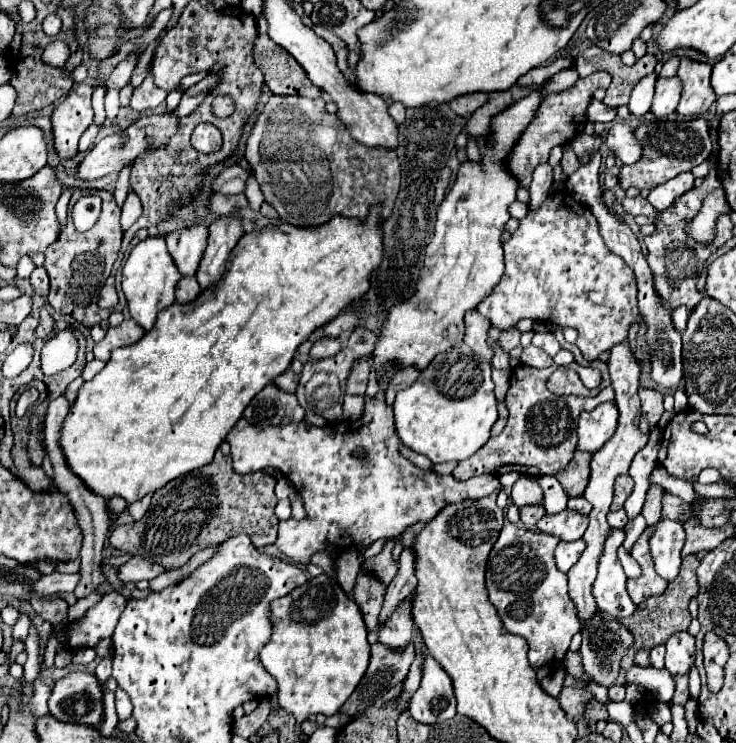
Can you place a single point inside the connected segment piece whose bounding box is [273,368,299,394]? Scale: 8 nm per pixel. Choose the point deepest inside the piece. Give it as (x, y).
(288, 381)

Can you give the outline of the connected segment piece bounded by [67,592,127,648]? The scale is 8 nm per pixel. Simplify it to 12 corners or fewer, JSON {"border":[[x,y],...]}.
{"border":[[105,594],[69,624],[73,648],[95,648],[111,636],[127,600]]}

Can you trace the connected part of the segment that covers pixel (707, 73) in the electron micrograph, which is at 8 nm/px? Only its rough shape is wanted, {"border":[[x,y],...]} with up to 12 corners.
{"border":[[681,58],[677,112],[703,114],[715,100],[707,62]]}

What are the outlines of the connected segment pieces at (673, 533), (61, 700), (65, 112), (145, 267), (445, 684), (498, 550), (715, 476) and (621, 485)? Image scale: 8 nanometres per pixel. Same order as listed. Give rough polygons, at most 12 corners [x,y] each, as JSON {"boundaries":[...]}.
{"boundaries":[[[661,516],[649,548],[657,574],[679,574],[686,534],[681,520]],[[87,670],[59,678],[49,712],[61,722],[101,724],[103,686]],[[89,84],[73,86],[53,110],[59,158],[73,158],[93,124]],[[165,236],[141,240],[123,264],[129,314],[145,330],[175,302]],[[427,656],[421,686],[409,704],[421,724],[455,716],[445,670]],[[505,522],[489,600],[539,680],[581,628],[557,536]],[[707,468],[692,478],[693,483],[712,484],[720,479],[720,473]],[[618,476],[610,510],[623,508],[633,492],[633,478]]]}

